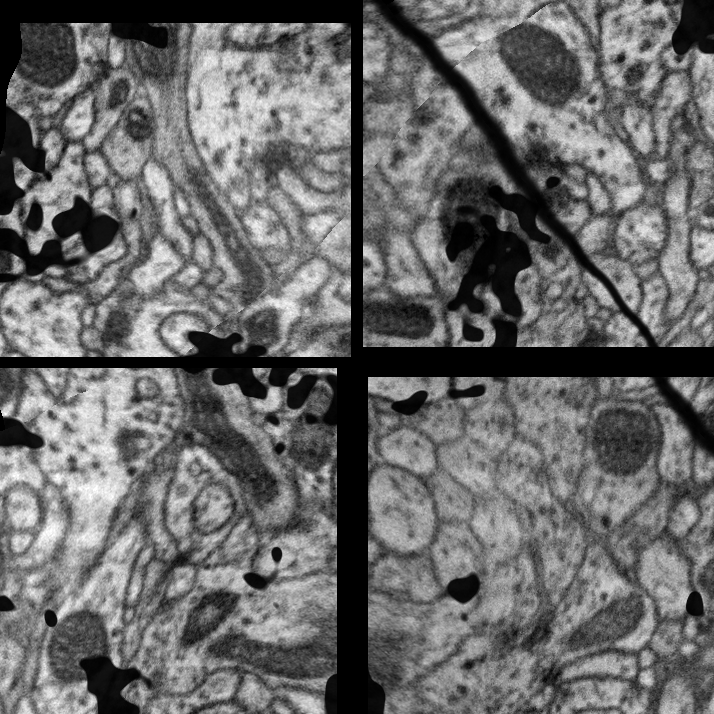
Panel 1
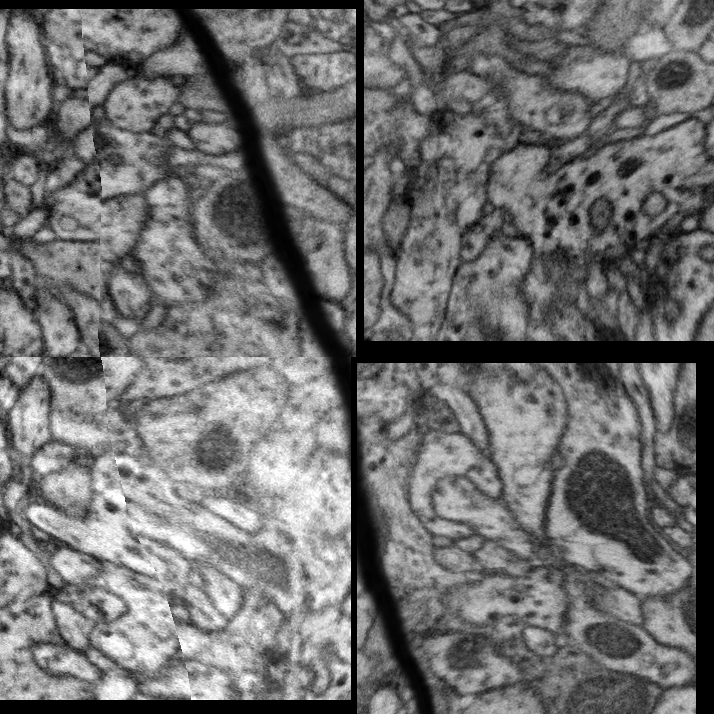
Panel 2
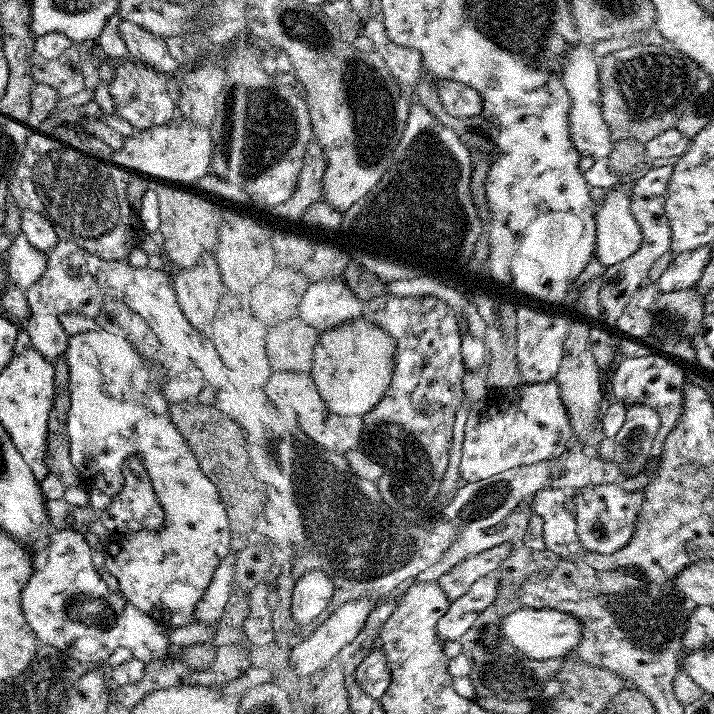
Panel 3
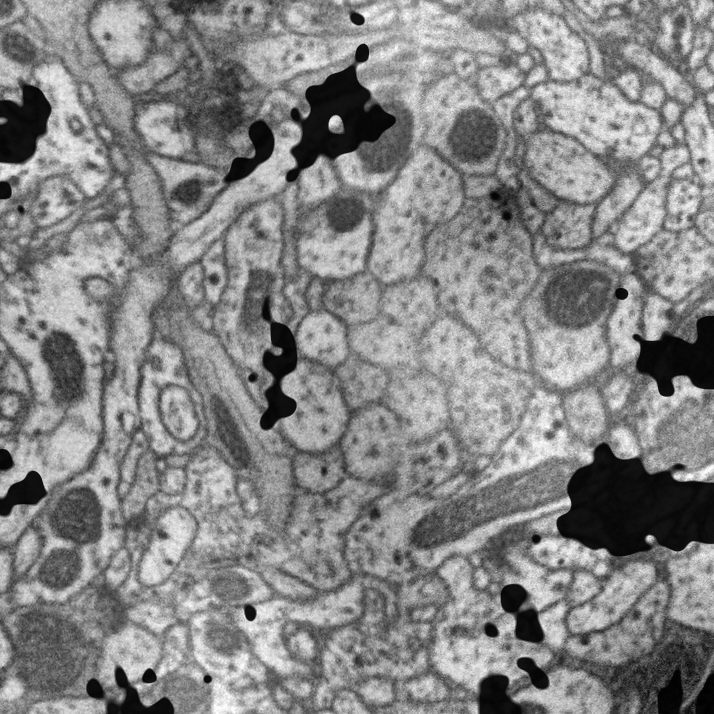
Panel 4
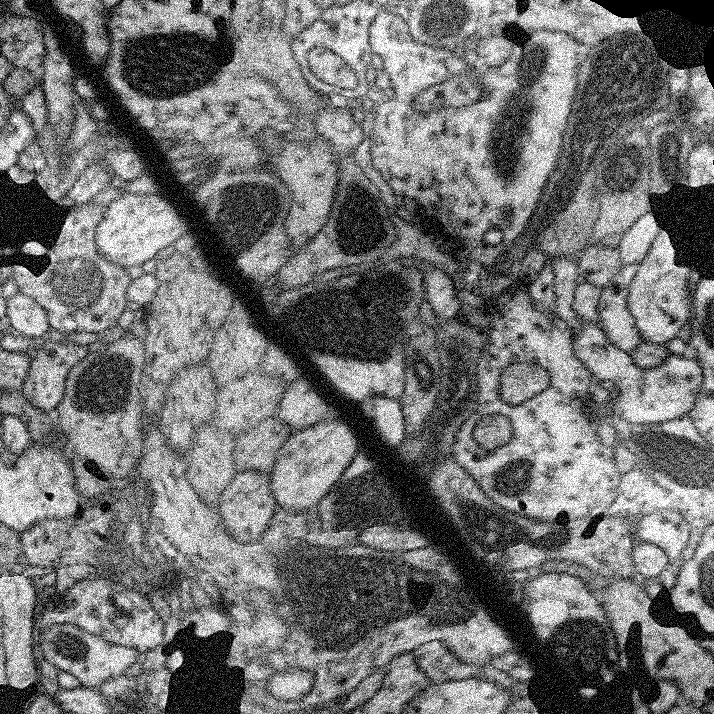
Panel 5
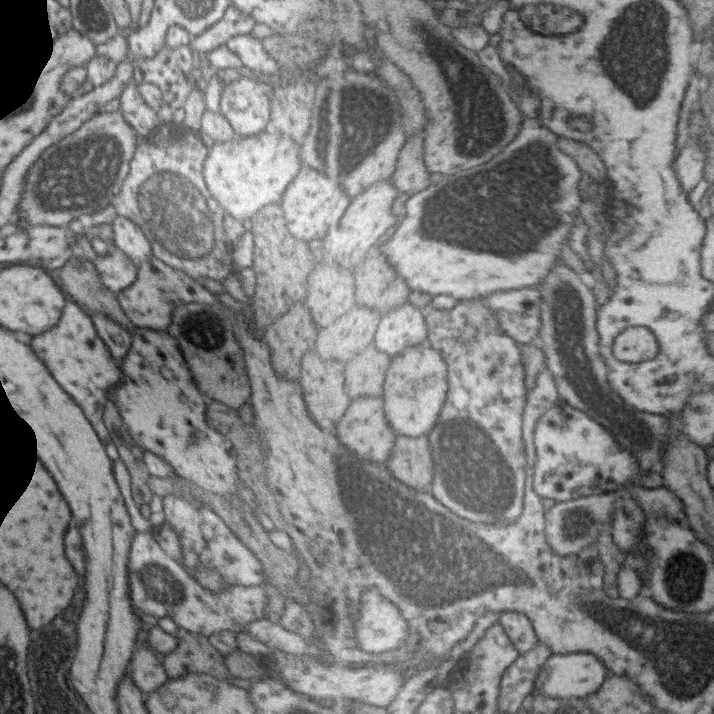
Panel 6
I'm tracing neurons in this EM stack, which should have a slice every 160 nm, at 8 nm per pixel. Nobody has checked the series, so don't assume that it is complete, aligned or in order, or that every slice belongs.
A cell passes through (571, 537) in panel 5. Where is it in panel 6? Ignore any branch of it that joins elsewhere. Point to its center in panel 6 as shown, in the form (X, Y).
(581, 372)

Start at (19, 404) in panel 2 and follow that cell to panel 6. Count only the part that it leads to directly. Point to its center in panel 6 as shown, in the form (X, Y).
(147, 305)

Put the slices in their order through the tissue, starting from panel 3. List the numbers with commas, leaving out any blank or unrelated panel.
3, 6, 5, 1, 4, 2

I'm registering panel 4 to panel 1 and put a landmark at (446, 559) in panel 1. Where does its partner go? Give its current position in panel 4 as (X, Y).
(354, 432)

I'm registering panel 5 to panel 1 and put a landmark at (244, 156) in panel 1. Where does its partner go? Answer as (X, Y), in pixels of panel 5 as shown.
(480, 207)

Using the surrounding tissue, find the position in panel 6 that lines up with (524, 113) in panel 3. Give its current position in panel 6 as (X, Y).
(633, 137)

